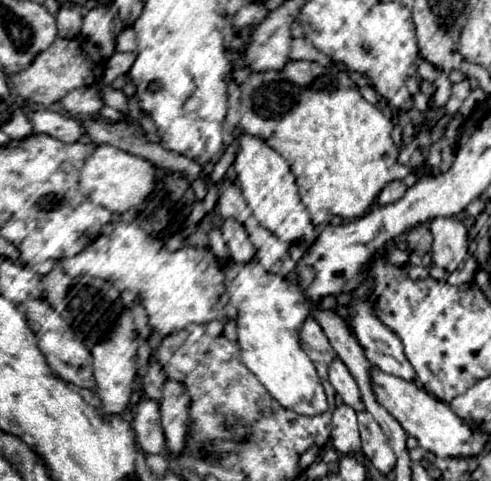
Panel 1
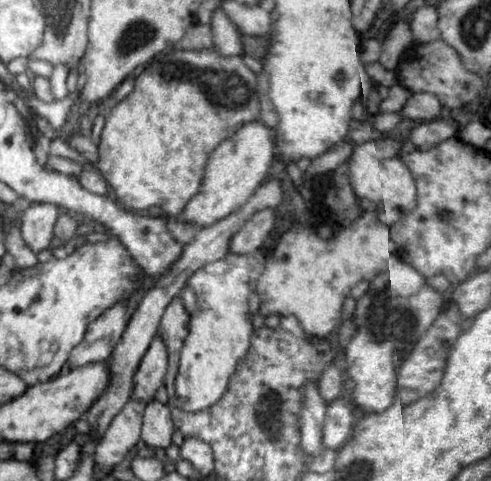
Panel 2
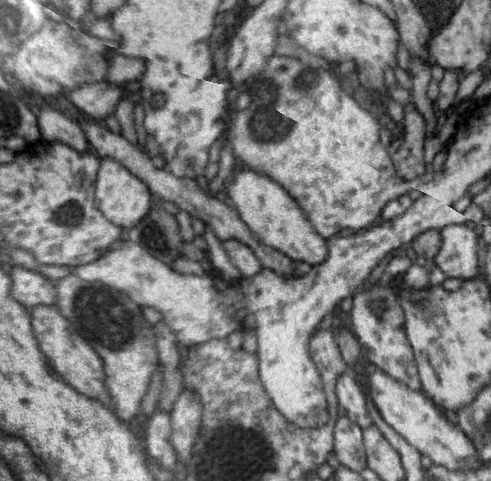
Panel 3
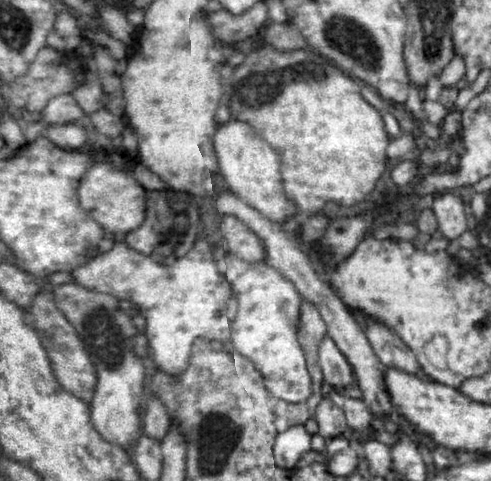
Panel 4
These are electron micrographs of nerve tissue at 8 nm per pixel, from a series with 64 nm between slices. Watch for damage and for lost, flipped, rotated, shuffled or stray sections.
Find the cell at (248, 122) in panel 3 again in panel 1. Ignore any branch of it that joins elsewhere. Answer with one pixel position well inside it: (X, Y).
(342, 155)

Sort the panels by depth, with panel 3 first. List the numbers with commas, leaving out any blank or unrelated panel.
3, 1, 2, 4

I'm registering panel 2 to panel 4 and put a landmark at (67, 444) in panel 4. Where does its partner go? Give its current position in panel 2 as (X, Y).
(425, 446)

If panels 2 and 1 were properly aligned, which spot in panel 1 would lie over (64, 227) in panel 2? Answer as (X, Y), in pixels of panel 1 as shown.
(421, 240)

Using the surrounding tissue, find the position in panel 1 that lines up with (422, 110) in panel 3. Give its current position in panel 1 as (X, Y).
(434, 109)

